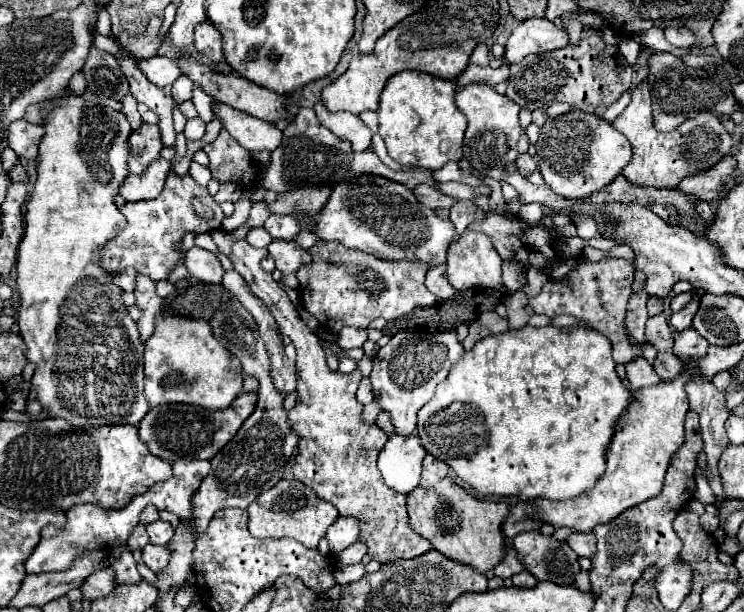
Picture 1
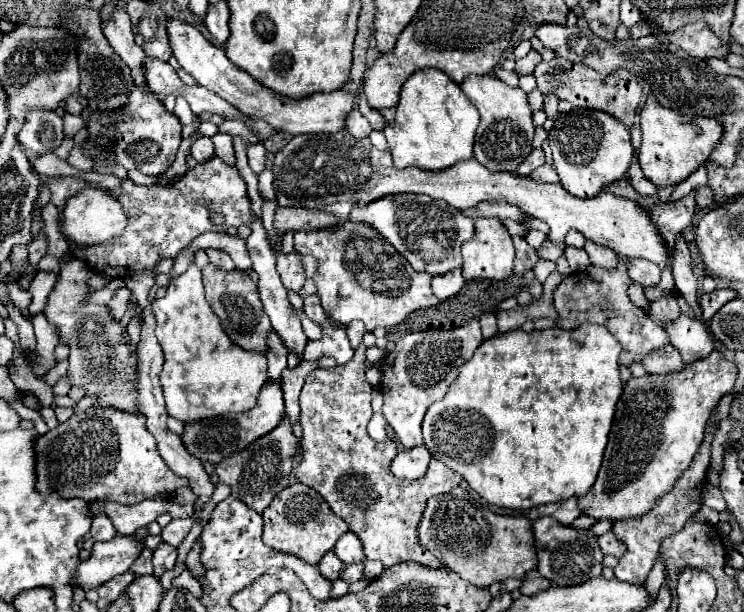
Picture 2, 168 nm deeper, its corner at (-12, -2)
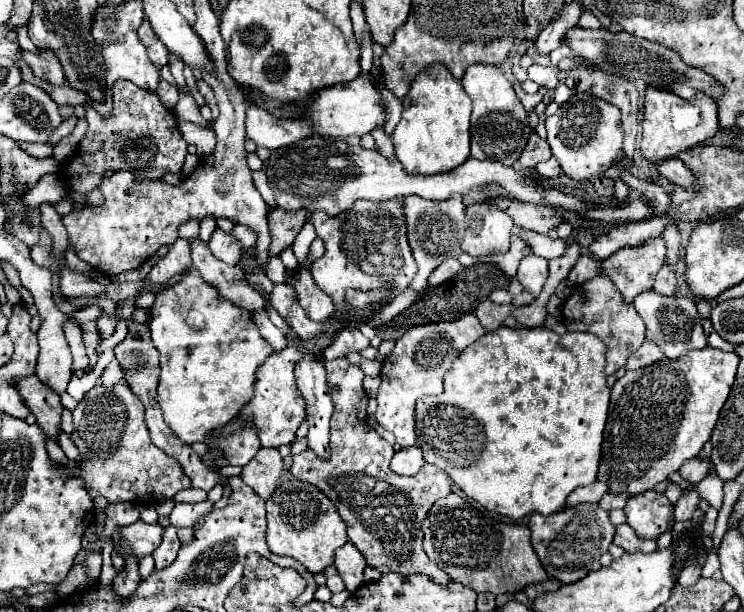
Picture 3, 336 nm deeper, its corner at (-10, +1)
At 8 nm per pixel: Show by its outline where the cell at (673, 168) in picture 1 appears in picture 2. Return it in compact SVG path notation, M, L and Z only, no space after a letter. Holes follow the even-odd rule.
M648 94L648 100L640 112L640 126L642 146L638 152L638 160L644 176L656 186L676 186L686 180L706 164L716 142L720 142L722 138L722 124L716 118L682 116L676 110L660 106L654 94Z

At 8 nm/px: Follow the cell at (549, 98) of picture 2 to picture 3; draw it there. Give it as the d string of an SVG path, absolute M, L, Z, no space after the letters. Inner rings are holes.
M534 63L534 65L528 69L528 79L550 91L550 89L554 89L554 87L558 85L556 71L558 71L558 67L542 67L542 65L536 65L536 63Z

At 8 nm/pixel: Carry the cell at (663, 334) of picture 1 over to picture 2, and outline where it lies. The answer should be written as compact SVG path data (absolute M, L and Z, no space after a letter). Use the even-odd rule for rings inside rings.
M674 294L662 296L662 298L658 298L658 300L654 300L654 302L650 304L650 316L652 316L660 326L672 322L678 314L680 314L680 308L678 308L678 304L676 304L676 296L674 296Z

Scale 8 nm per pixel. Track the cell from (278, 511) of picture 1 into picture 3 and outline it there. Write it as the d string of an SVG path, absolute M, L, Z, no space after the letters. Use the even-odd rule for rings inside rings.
M292 479L280 483L274 495L266 501L266 543L272 553L294 557L310 573L322 573L334 563L334 551L348 541L346 523L338 517L334 503L314 485Z

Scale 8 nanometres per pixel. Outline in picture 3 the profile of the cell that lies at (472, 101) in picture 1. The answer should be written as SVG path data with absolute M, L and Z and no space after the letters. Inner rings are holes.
M470 65L462 77L466 93L474 101L472 109L472 155L476 159L498 161L502 165L514 165L526 147L532 133L528 125L528 113L522 107L512 83L506 79L504 71L494 65Z

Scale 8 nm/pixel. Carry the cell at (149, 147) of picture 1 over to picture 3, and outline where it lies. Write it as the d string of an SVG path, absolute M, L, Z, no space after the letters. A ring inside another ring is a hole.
M116 81L112 87L114 109L108 117L100 115L92 105L86 105L86 121L88 131L80 141L78 161L76 155L68 161L64 181L68 185L70 197L74 199L74 207L86 205L84 193L94 189L96 181L104 175L104 171L132 171L142 179L162 179L164 173L178 173L184 165L186 157L186 141L176 129L176 119L172 111L168 111L156 93L142 91L130 81Z

